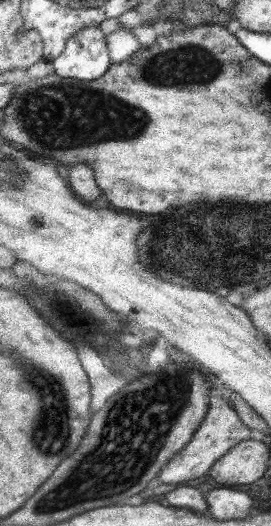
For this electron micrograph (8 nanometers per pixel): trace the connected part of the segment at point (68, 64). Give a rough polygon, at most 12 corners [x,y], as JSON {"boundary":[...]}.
{"boundary":[[89,27],[68,40],[54,73],[96,81],[111,67],[106,35]]}

